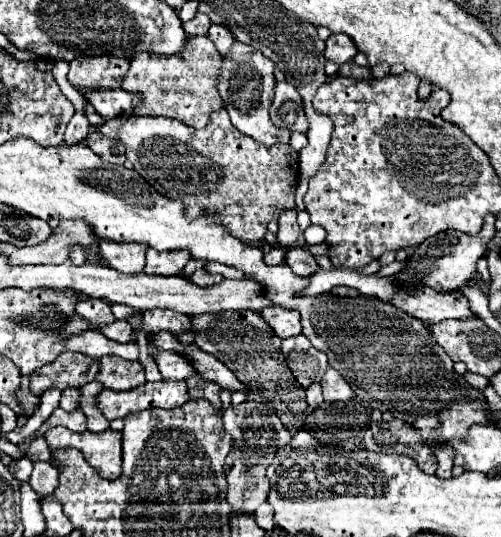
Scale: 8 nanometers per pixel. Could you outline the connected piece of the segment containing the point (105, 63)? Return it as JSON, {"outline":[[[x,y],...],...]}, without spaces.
{"outline":[[[117,56],[75,58],[71,62],[67,78],[75,90],[121,88],[123,76],[127,74],[129,64],[131,62],[127,58],[117,58]]]}

